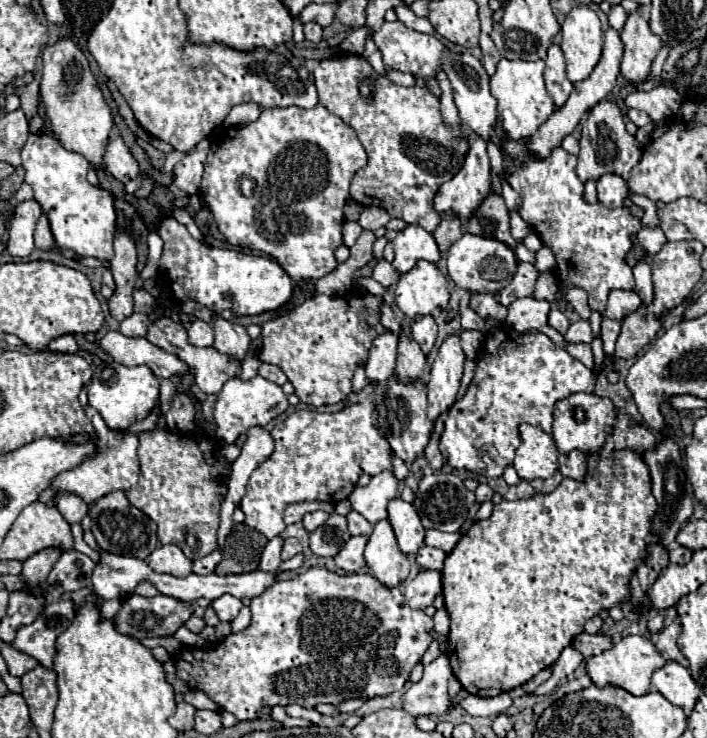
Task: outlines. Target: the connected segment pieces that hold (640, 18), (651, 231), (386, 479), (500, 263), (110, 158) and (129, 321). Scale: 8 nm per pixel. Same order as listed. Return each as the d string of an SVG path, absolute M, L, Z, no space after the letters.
M639 6L635 12L631 12L621 30L621 40L625 44L621 76L633 82L643 82L649 76L651 64L661 50L661 38L649 30L647 10L647 6Z
M661 226L643 228L643 230L637 234L637 240L639 240L639 244L641 244L649 254L657 254L657 250L661 250L661 246L665 246L665 242L667 242Z
M381 472L371 478L371 482L363 488L355 488L349 496L353 510L365 516L371 524L387 518L387 502L397 496L399 480L393 472Z
M465 232L451 248L447 254L447 270L453 282L465 290L471 292L487 292L493 294L501 288L505 288L517 268L517 258L505 242L497 242L497 238L481 238L477 234Z
M121 138L107 142L103 162L105 162L105 168L121 182L127 182L139 176L139 162L133 158L133 154L129 152L129 148Z
M131 314L121 322L121 334L125 336L147 336L147 330L151 326L151 320L147 314Z

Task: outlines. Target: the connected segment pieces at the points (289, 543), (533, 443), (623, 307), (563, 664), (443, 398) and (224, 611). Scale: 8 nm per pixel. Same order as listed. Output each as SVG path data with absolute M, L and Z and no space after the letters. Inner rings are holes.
M285 538L283 552L281 552L281 560L289 560L289 558L293 558L299 552L301 552L301 544L295 538Z
M531 424L519 426L521 446L515 450L515 470L519 478L549 478L557 470L557 446L549 434Z
M613 290L609 294L605 315L608 318L622 320L641 306L641 298L635 292Z
M575 646L565 648L565 650L561 652L559 660L551 666L551 668L553 668L551 678L549 678L547 682L543 682L543 684L541 684L533 694L535 694L535 696L549 694L549 692L559 684L559 680L561 680L561 678L565 678L565 676L569 676L569 674L573 674L573 672L579 668L579 664L581 664L583 660L585 660L585 658L583 658L583 654L581 654Z
M451 334L441 344L427 382L429 388L427 414L431 420L437 420L439 414L445 412L455 402L463 376L463 364L465 364L465 352L461 348L459 334Z
M223 594L221 598L213 600L211 608L217 612L219 620L231 622L231 620L233 620L233 618L239 614L239 610L243 608L243 604L241 604L241 600L239 600L239 598L233 598L231 594Z

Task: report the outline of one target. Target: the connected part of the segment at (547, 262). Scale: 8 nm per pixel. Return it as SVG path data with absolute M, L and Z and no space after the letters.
M543 246L541 250L537 250L537 252L535 252L535 262L533 262L533 266L537 266L539 272L553 270L553 268L555 268L555 256L553 256L553 252L551 252L547 246Z

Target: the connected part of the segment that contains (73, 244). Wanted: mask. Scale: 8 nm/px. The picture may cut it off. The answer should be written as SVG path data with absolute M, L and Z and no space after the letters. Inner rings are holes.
M31 134L23 152L25 182L33 188L35 200L49 220L55 242L71 248L81 256L95 256L99 260L113 258L113 200L111 192L93 188L87 182L87 158L65 150L49 134Z

